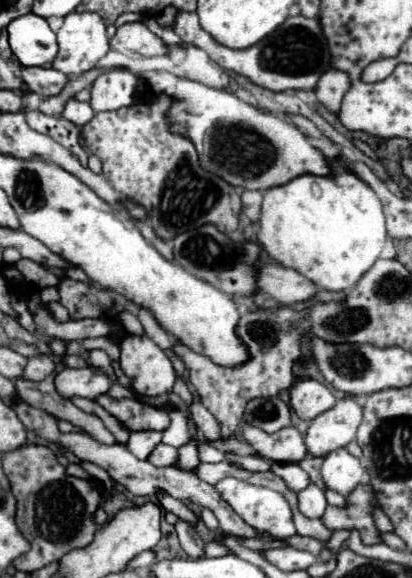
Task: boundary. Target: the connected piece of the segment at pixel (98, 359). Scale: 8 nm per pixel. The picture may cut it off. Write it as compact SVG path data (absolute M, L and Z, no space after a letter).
M89 350L89 360L91 360L93 366L97 366L97 368L101 368L105 374L109 374L111 380L115 380L115 378L113 378L111 360L109 360L109 356L107 356L103 350Z

